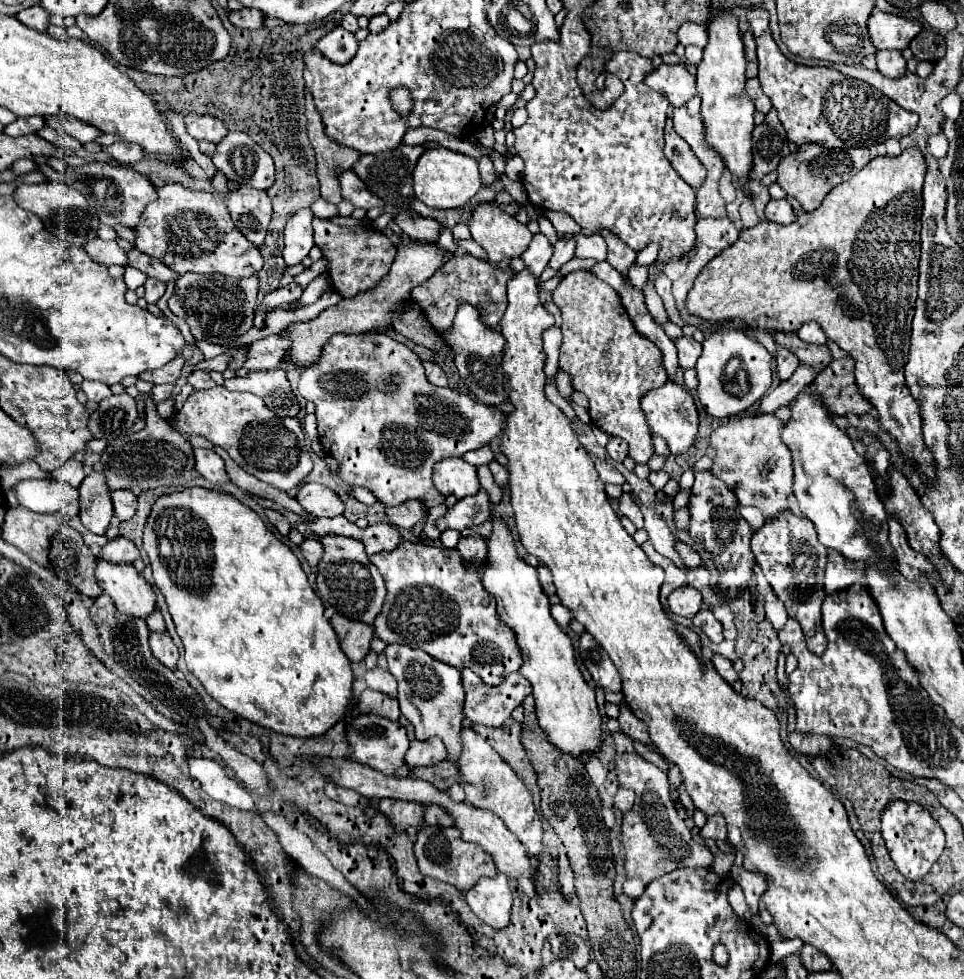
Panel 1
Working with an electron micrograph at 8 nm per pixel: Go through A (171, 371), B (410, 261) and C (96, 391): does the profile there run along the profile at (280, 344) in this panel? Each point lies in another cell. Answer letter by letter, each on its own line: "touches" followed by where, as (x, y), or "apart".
A: apart
B: touches (290, 341)
C: apart

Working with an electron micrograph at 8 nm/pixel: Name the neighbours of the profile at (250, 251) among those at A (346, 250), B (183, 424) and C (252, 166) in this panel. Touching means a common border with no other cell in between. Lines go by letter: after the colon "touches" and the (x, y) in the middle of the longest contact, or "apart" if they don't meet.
A: apart
B: apart
C: apart

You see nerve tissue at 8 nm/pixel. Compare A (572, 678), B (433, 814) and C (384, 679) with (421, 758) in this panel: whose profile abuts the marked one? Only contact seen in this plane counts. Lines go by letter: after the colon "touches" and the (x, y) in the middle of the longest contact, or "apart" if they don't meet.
A: apart
B: apart
C: apart

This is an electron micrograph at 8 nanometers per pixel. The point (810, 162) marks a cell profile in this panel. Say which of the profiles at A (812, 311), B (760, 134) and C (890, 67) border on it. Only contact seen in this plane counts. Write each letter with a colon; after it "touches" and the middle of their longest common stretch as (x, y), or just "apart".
A: touches (837, 185)
B: touches (781, 159)
C: apart

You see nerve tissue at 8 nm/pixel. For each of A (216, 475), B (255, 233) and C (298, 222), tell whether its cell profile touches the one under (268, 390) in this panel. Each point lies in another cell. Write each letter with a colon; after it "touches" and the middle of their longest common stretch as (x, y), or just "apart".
A: apart
B: apart
C: apart

